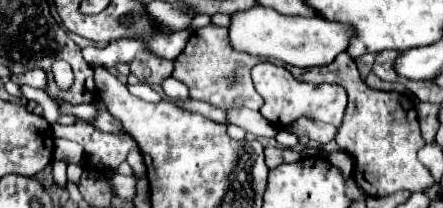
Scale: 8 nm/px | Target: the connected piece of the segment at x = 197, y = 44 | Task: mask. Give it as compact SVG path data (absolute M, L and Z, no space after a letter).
M209 24L209 26L197 28L193 32L187 48L175 60L173 76L179 82L189 86L191 98L195 98L195 100L209 102L209 104L219 106L223 110L227 110L231 106L247 106L247 108L259 110L263 106L263 98L253 88L253 80L251 80L251 68L259 60L263 60L263 58L233 50L229 44L229 30L227 28Z

